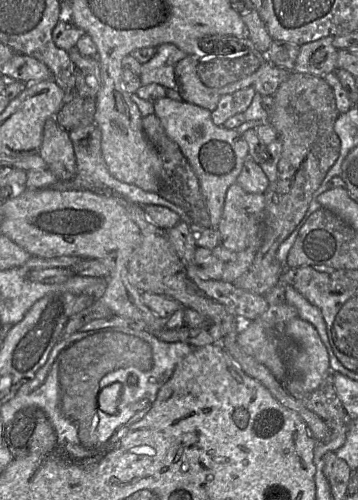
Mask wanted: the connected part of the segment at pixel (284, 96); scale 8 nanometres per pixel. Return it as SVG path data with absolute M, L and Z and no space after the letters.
M295 71L291 72L288 79L286 81L284 81L277 89L277 91L273 95L273 99L274 99L274 106L273 106L273 111L271 113L271 116L269 118L269 122L274 126L274 128L276 129L277 133L278 133L278 138L281 139L281 141L282 141L282 151L281 151L281 156L280 156L279 160L276 162L276 164L274 163L273 157L272 157L272 159L270 159L270 154L269 154L268 162L262 163L260 166L263 169L264 173L266 174L267 178L269 178L271 181L274 181L277 178L277 181L274 183L270 183L268 189L264 193L265 208L262 212L262 221L263 221L262 245L260 246L260 248L256 252L256 255L255 255L253 262L252 262L251 266L249 267L249 269L244 274L242 274L237 280L235 280L233 282L233 284L236 288L245 290L245 291L250 292L252 294L263 295L263 296L267 291L269 291L271 288L273 288L274 286L276 286L277 284L280 283L281 275L288 268L287 261L286 261L286 265L282 265L279 262L279 260L277 258L278 248L284 242L284 240L295 230L296 226L301 222L301 220L305 216L305 214L309 208L310 202L313 198L313 194L320 187L320 185L321 185L322 181L324 180L329 169L337 161L337 159L340 155L340 145L341 145L340 139L334 130L334 124L335 124L337 118L339 117L340 113L336 107L336 100L335 100L334 92L323 77L317 77L317 76L313 76L310 74L304 74L304 73L299 73L299 72L295 72Z

